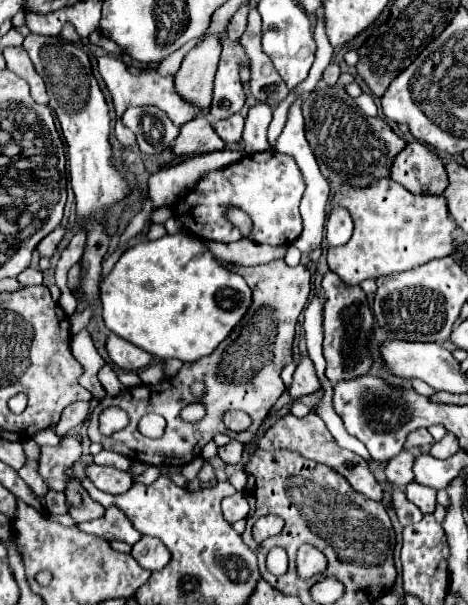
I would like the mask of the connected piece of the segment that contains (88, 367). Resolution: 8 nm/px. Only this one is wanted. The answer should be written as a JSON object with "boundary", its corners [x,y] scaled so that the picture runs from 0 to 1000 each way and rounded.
{"boundary":[[[173,547],[169,554],[152,557],[152,583],[177,603],[177,620],[169,623],[169,633],[199,650],[199,660],[207,666],[216,666],[220,653],[229,653],[229,650],[224,650],[220,636],[212,633],[207,617],[224,603],[224,593],[199,574],[199,564],[186,547]]]}

